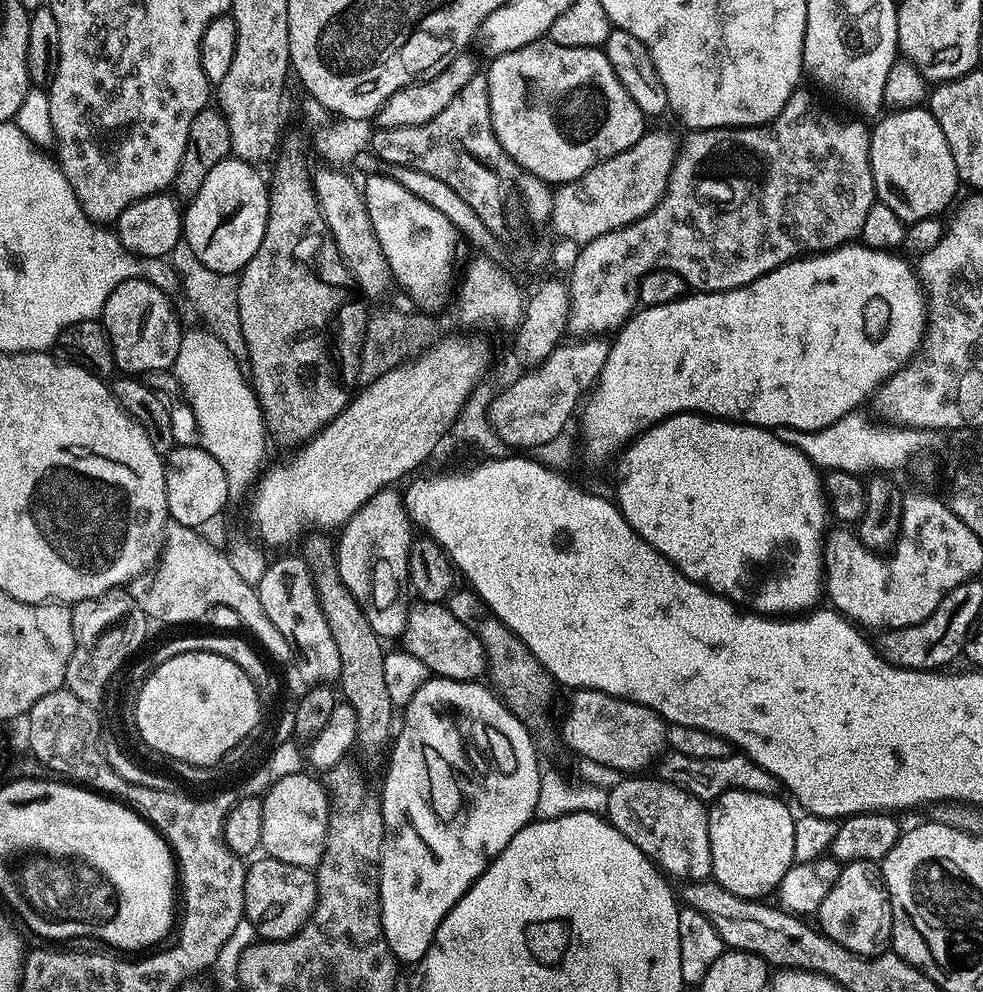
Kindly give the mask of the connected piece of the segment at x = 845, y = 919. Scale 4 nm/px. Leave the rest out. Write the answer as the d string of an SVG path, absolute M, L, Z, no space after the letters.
M855 860L843 865L834 890L830 890L822 902L818 919L818 927L824 935L854 954L879 956L885 951L892 939L892 903L884 887L881 865L875 860Z

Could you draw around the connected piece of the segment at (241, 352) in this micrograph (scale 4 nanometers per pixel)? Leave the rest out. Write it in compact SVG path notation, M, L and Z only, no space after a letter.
M183 238L175 244L175 248L168 255L169 264L180 277L182 292L185 292L195 312L204 320L211 337L222 342L236 362L242 367L247 367L249 360L249 347L246 346L242 334L240 315L237 306L237 286L239 279L233 273L224 273L210 270L203 266L190 244Z

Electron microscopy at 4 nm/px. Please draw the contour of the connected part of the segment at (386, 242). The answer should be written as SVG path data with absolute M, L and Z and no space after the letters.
M389 174L384 180L372 180L368 175L363 177L362 191L372 229L382 246L395 283L401 284L414 296L432 296L439 288L446 287L452 276L458 231L445 214L440 214L410 190L404 192L404 196L392 196L392 192L396 192L396 188L392 188L393 180Z

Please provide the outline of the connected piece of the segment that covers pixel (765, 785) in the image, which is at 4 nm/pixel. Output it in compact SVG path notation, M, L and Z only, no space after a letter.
M668 750L656 761L654 775L656 779L670 782L705 802L714 801L730 790L746 790L770 796L778 788L778 781L770 773L743 754L729 754L722 758L686 758L686 754Z

